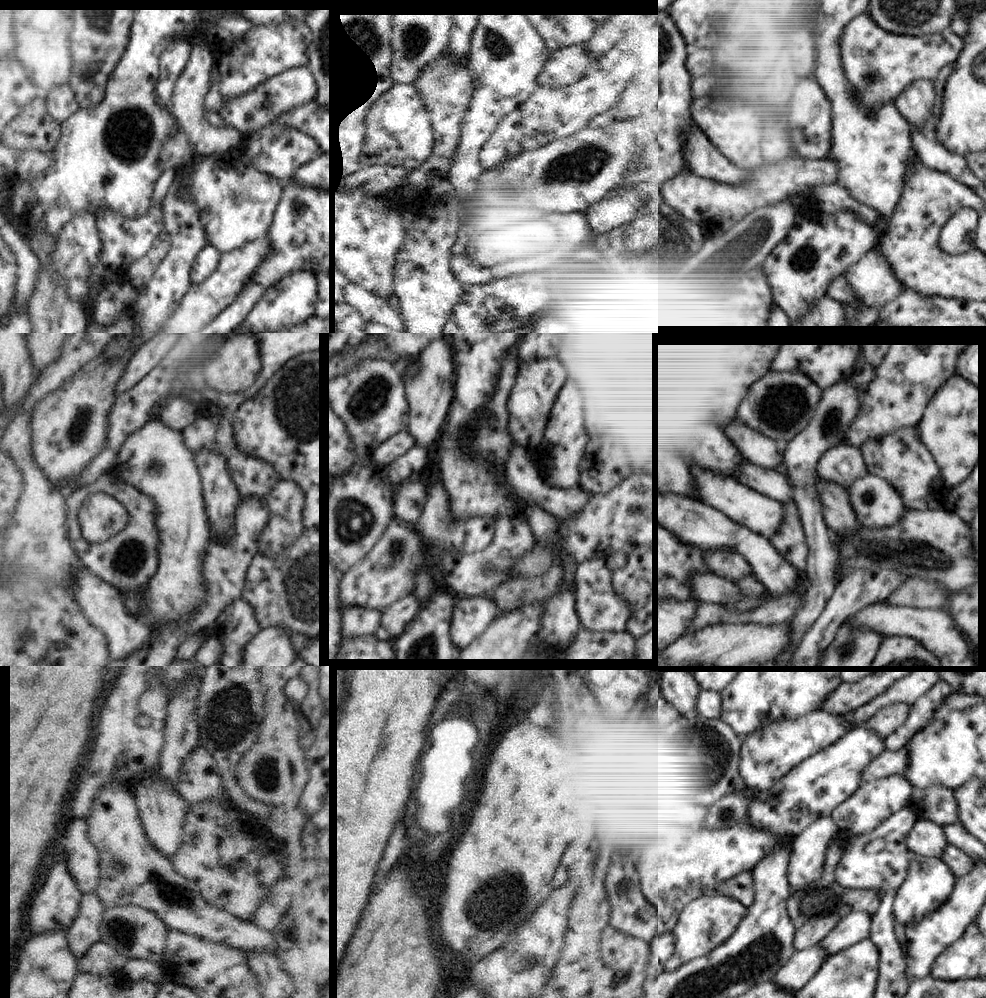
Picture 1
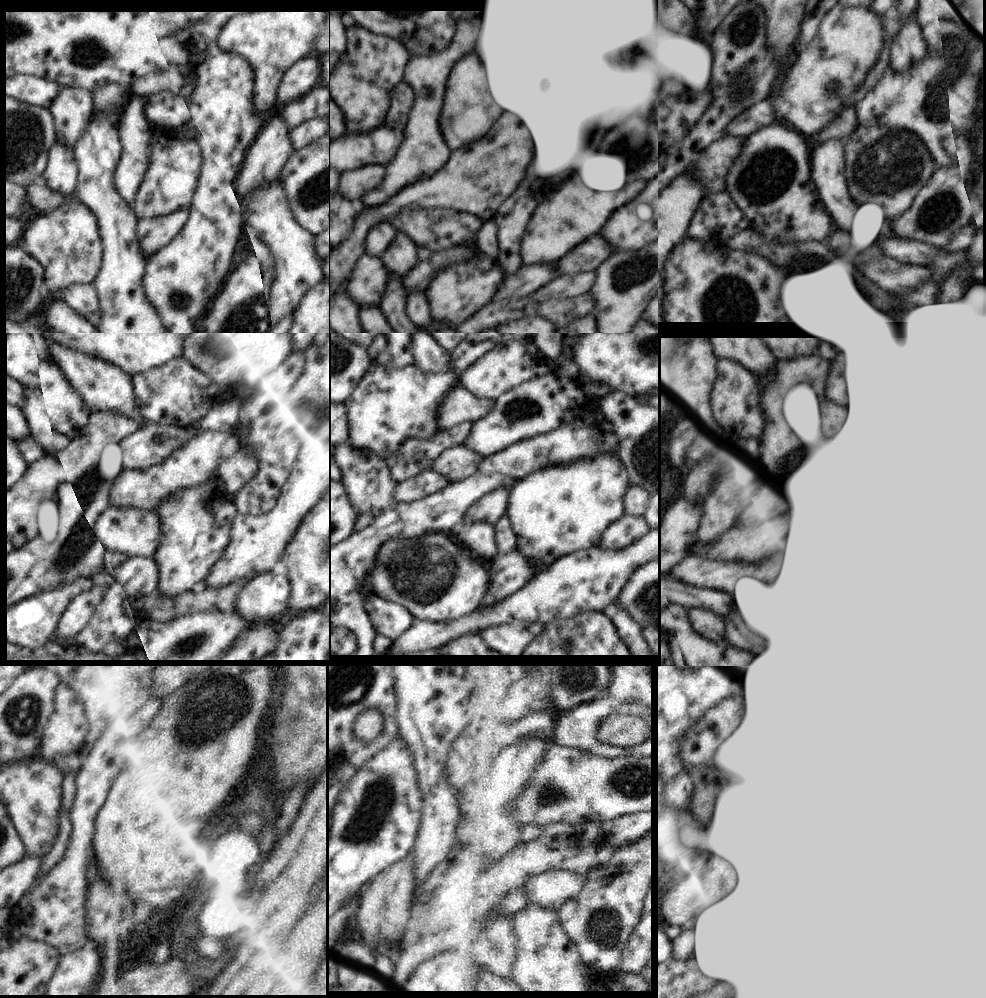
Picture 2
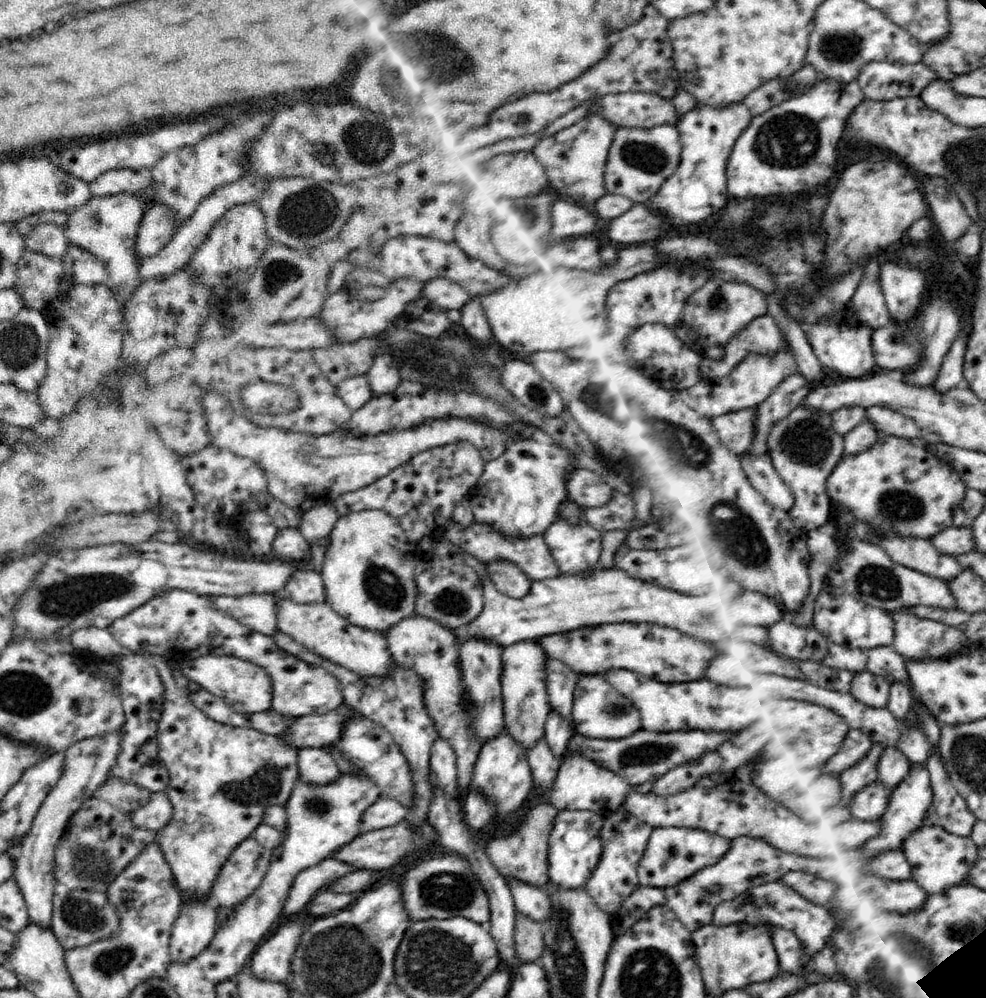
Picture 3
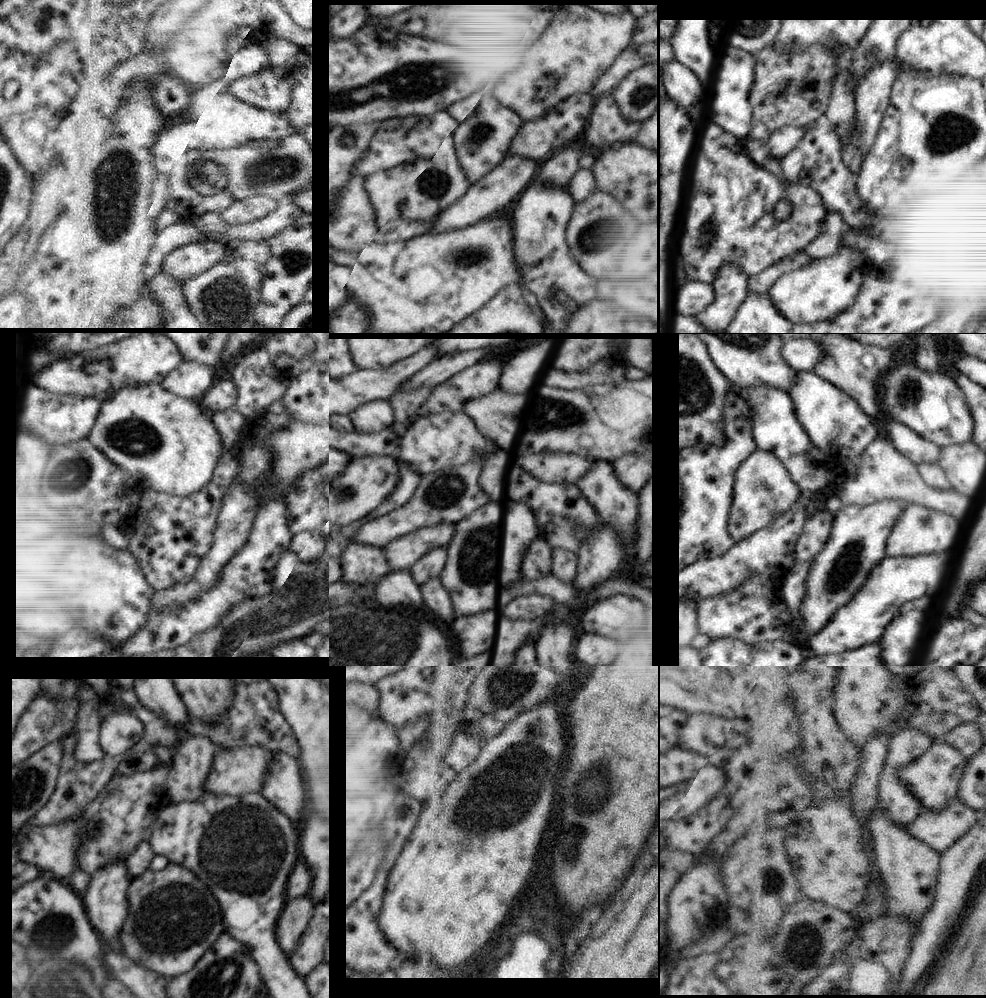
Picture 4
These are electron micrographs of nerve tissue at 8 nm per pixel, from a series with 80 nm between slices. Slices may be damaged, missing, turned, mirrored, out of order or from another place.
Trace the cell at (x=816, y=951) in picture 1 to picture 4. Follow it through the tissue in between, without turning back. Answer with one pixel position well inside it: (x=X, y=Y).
(x=858, y=665)

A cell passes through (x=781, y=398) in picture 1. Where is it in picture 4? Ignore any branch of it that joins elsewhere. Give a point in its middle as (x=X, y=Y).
(x=923, y=531)

